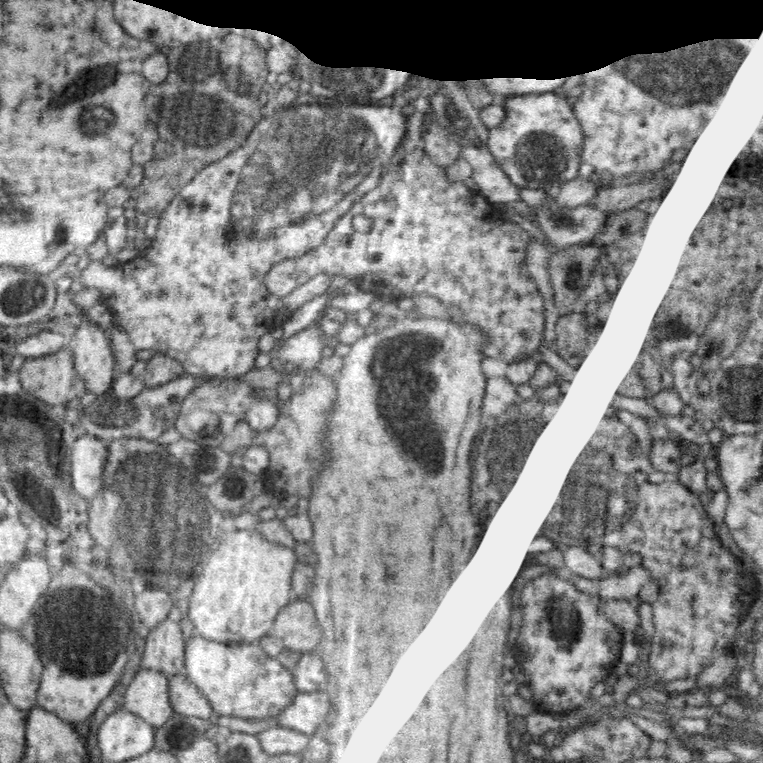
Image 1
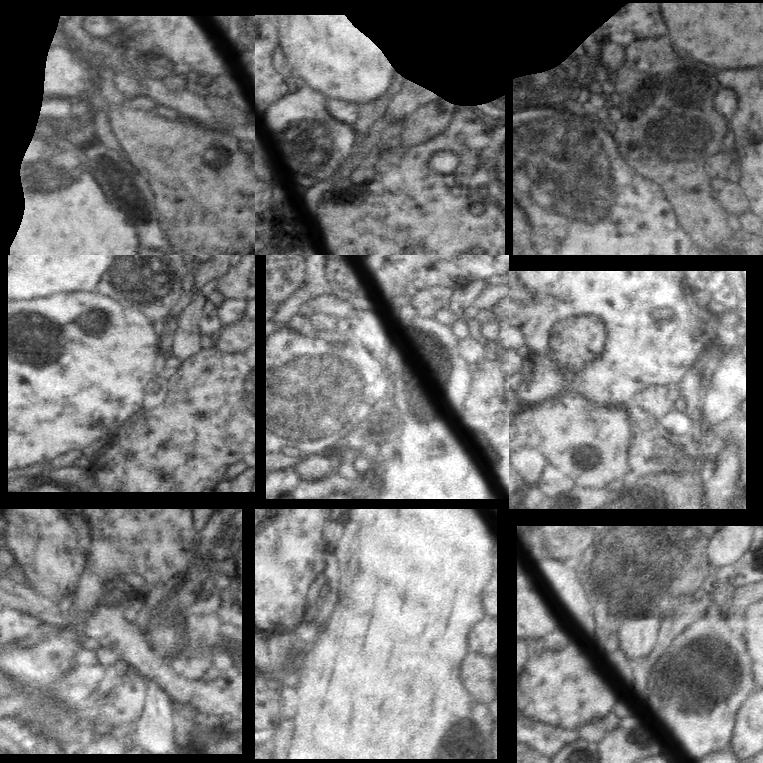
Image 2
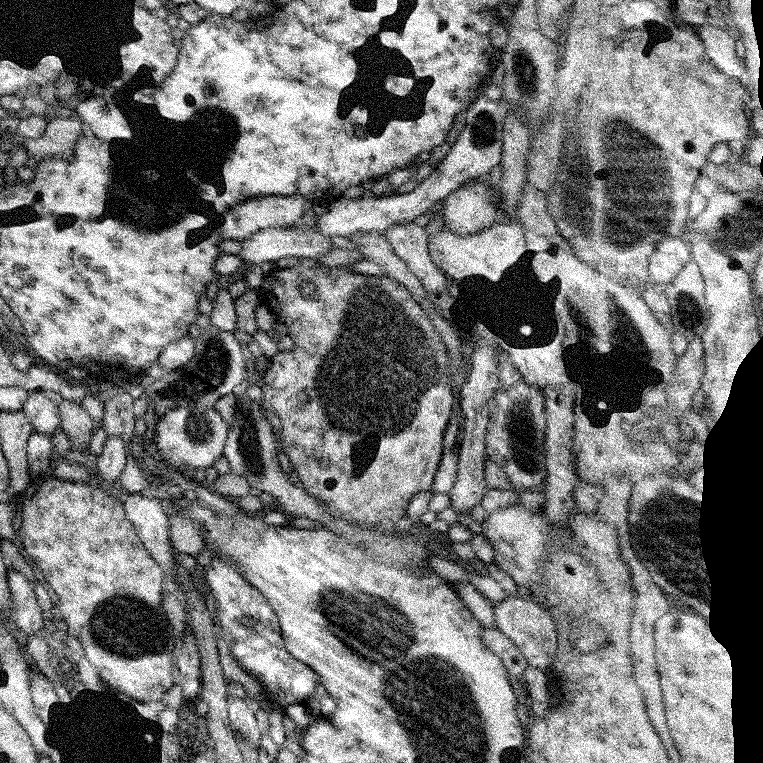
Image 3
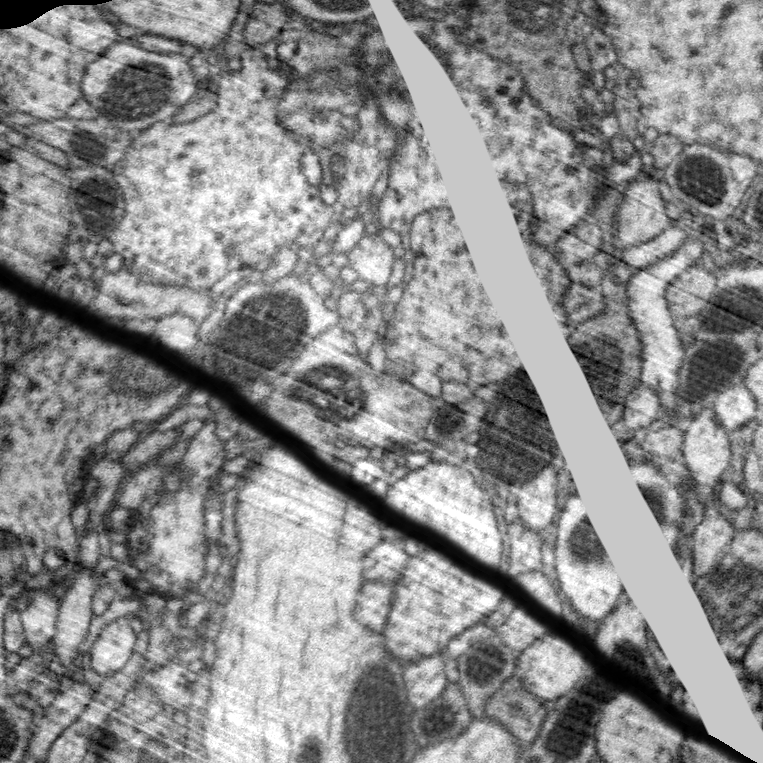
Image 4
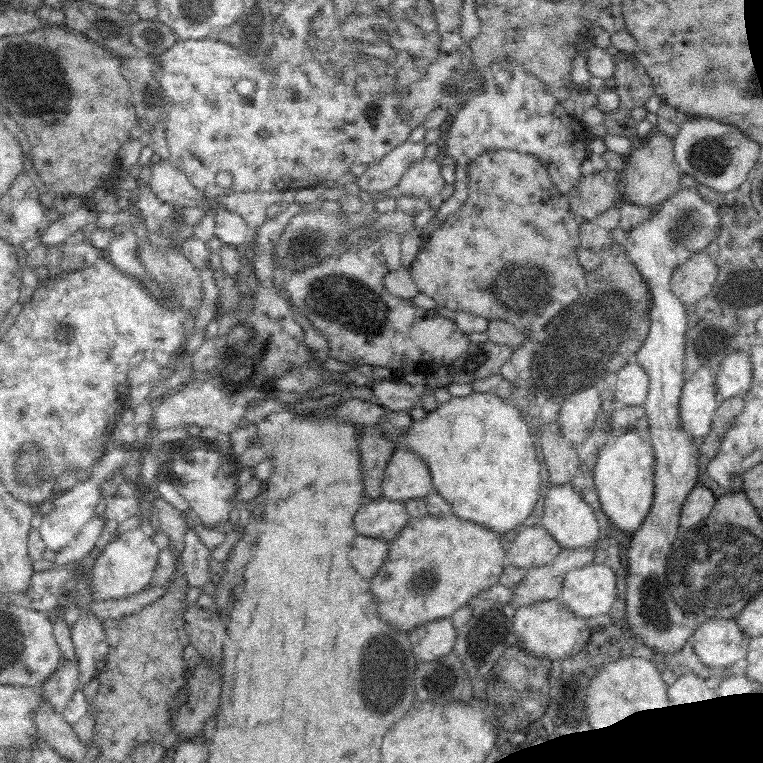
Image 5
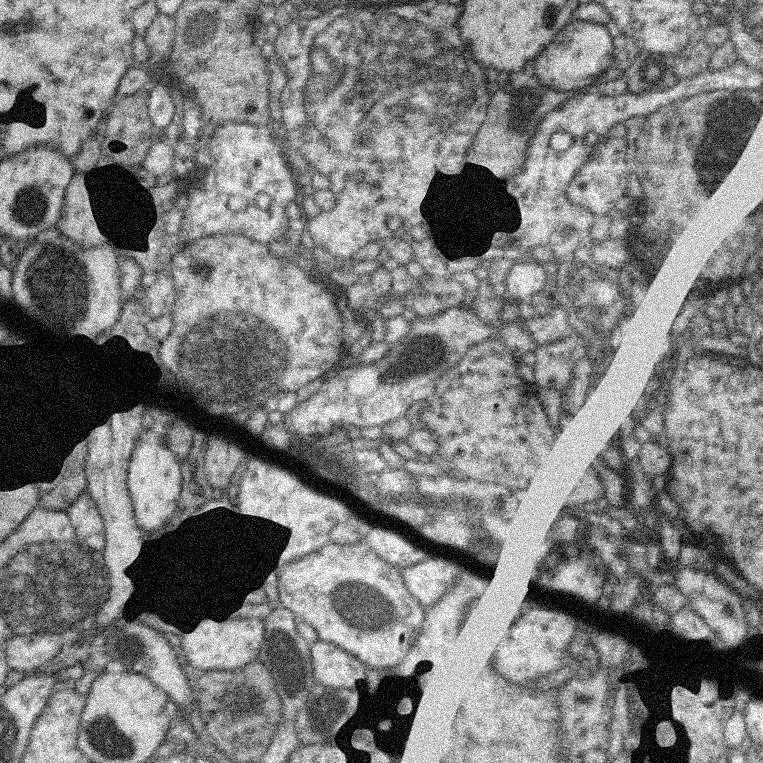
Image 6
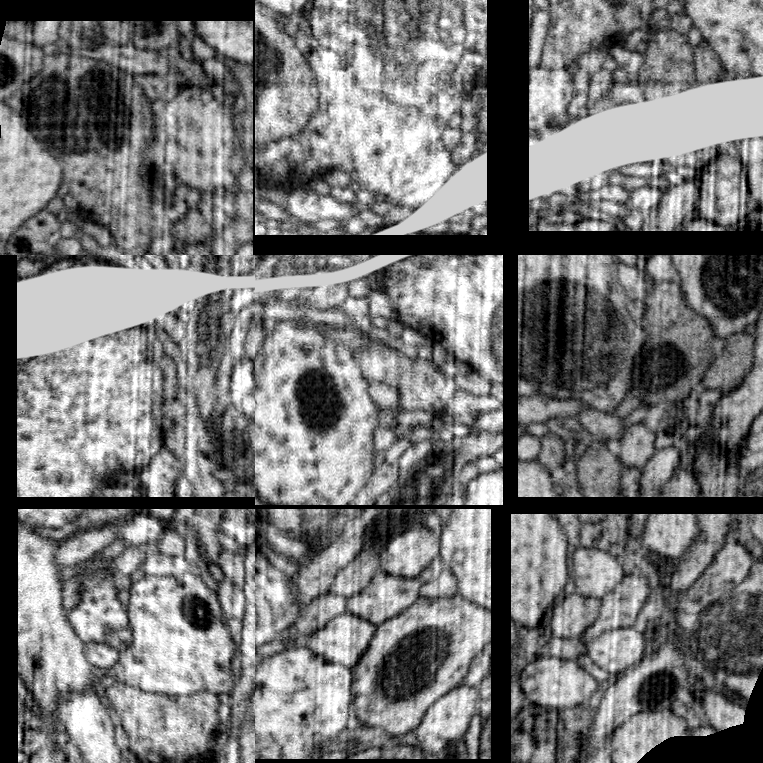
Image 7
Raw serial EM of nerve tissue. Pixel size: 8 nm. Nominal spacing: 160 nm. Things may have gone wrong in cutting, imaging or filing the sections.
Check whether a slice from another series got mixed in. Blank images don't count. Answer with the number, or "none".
3

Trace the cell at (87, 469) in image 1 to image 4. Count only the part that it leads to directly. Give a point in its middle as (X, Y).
(642, 407)

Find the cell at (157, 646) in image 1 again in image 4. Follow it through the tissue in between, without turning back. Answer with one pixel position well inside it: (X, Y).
(526, 547)

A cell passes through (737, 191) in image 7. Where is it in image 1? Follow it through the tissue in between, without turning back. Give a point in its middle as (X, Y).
(89, 346)

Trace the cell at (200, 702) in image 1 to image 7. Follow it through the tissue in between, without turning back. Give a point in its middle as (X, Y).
(572, 618)

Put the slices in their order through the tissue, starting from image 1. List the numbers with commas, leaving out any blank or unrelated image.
1, 2, 4, 5, 6, 7

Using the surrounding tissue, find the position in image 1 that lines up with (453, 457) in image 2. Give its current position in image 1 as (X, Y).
(395, 506)

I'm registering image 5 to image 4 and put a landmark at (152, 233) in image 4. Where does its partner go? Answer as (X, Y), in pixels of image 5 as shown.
(202, 139)

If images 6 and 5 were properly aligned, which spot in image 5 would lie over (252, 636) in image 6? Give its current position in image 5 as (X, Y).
(518, 616)

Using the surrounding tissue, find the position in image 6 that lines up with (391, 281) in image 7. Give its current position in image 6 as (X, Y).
(389, 303)

